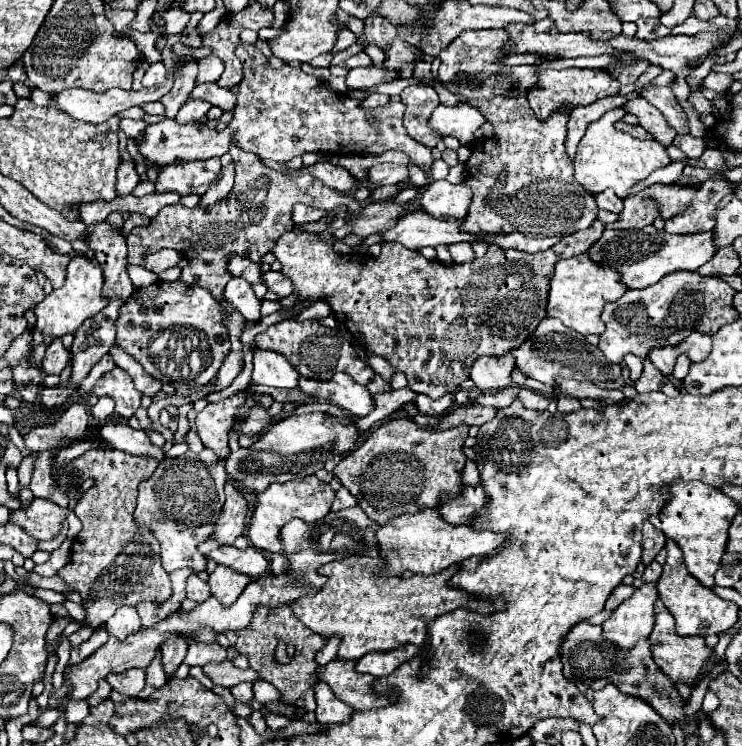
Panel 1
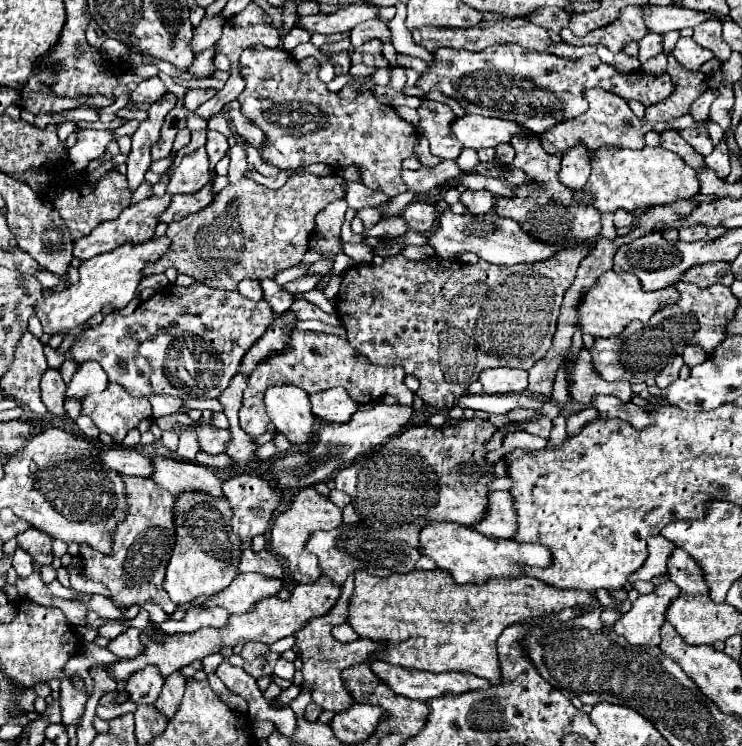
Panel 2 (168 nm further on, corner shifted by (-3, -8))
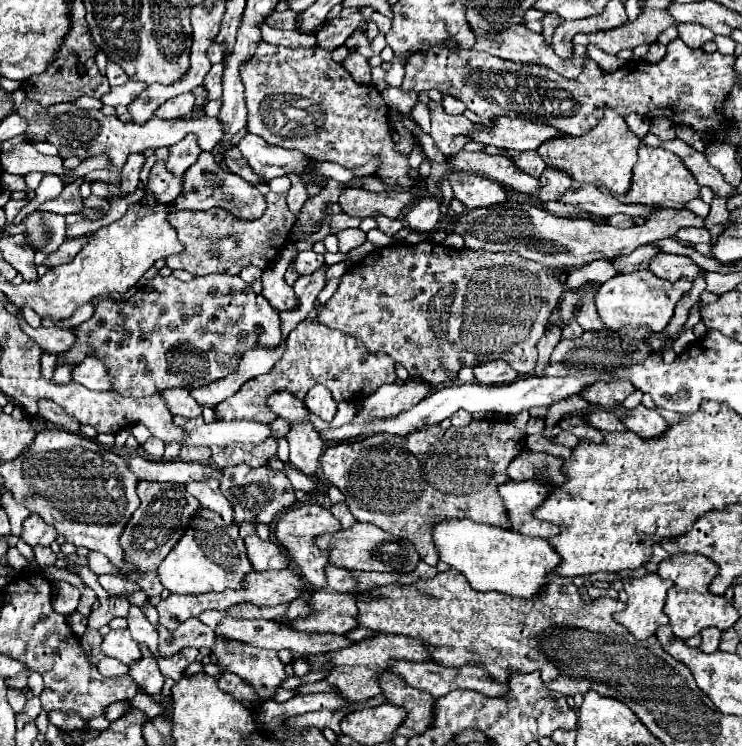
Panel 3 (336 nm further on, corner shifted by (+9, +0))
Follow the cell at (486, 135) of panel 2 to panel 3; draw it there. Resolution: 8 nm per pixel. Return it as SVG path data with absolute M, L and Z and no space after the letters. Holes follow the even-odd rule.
M494 120L494 126L490 126L486 132L472 132L474 142L484 142L516 152L538 150L540 144L560 136L568 134L558 128L536 124L530 120Z

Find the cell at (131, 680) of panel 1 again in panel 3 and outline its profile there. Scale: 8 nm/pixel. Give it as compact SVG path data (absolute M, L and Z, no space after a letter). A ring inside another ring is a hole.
M140 644L140 650L142 650L142 660L140 660L140 664L136 664L136 668L130 668L130 676L148 694L160 694L162 686L164 686L164 676L158 668L158 662L146 644Z

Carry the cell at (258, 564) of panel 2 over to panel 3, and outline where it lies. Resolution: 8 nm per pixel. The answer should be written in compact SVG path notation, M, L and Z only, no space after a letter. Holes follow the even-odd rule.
M256 534L246 536L248 560L252 560L254 570L282 570L288 568L290 558L282 550L282 546L274 540L260 540Z

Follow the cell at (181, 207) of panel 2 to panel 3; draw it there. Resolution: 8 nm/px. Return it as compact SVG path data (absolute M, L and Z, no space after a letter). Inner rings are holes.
M202 152L192 168L184 174L184 192L178 196L172 204L172 212L176 210L210 210L210 208L222 208L228 214L240 218L240 220L258 220L266 210L266 200L258 192L256 186L244 182L238 176L232 176L228 172L222 172L222 168L214 162L214 156L210 152Z

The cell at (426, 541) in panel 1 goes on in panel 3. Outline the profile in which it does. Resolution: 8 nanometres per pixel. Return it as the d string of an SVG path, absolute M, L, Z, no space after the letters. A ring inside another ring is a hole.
M446 520L436 524L432 532L440 560L462 572L470 586L480 592L494 590L518 598L538 596L548 584L554 568L562 562L548 540L520 536L498 526L476 524L472 520Z

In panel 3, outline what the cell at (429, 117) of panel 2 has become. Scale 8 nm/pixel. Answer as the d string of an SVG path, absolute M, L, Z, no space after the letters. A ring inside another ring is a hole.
M430 102L430 116L432 116L432 132L436 146L442 150L444 156L456 156L466 142L470 142L470 132L484 130L482 124L470 122L466 116L450 116L444 108L436 102Z

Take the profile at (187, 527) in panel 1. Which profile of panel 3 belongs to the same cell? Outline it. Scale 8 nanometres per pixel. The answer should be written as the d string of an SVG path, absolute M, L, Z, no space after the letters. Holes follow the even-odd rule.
M200 508L194 520L194 530L188 528L184 538L176 548L164 558L158 568L160 582L166 590L176 594L204 594L204 592L222 592L226 588L240 590L244 588L244 576L254 568L246 556L244 540L238 534L236 524L224 524L216 512Z

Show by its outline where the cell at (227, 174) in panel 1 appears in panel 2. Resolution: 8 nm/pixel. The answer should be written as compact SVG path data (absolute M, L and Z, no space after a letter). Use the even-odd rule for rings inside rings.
M236 144L234 148L228 150L228 156L230 156L228 180L230 180L230 184L236 184L244 176L244 172L246 172L246 152L244 152L244 146Z

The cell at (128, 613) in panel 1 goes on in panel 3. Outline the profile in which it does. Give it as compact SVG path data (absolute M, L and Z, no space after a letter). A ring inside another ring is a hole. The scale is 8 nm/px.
M110 630L104 636L100 650L104 652L104 656L116 658L126 666L132 666L134 662L138 662L142 658L138 642L130 636L128 630Z

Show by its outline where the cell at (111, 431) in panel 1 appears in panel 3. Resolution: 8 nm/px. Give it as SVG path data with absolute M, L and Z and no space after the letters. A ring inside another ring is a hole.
M204 480L204 482L190 482L186 484L186 490L202 504L202 508L210 508L216 514L220 514L226 524L236 524L234 522L234 510L228 502L228 498L220 492L216 480Z

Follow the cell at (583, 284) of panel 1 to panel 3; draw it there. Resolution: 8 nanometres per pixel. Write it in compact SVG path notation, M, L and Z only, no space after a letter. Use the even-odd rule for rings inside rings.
M648 270L632 272L632 274L620 274L604 284L600 284L594 302L600 314L600 320L614 332L626 330L626 328L650 328L652 332L664 332L670 318L674 316L674 308L678 300L688 294L692 288L690 280L678 280L668 282L652 276Z

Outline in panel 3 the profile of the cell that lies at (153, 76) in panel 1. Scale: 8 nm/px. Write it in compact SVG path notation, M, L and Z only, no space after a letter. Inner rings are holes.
M126 82L124 86L114 86L108 94L104 94L100 98L102 104L110 104L110 106L128 106L132 100L136 100L140 96L140 92L146 88L146 84L140 82Z

